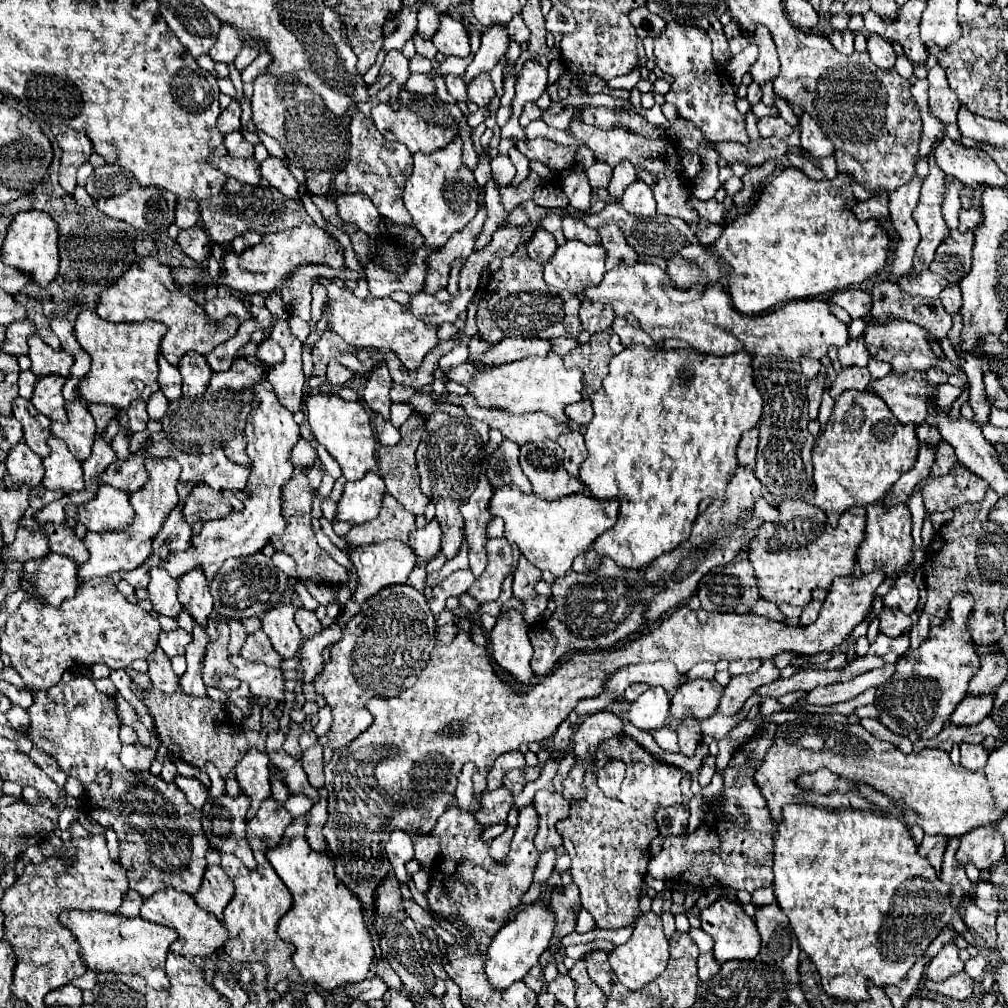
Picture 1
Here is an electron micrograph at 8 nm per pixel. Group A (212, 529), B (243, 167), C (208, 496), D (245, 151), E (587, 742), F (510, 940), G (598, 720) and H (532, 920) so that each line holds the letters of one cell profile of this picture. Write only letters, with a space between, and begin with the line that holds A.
A
B
C
D
E G
F H

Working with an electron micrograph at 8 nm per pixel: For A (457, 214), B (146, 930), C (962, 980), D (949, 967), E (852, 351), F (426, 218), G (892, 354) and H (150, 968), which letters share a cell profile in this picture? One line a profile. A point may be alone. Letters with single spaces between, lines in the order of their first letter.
A F
B H
C
D
E
G

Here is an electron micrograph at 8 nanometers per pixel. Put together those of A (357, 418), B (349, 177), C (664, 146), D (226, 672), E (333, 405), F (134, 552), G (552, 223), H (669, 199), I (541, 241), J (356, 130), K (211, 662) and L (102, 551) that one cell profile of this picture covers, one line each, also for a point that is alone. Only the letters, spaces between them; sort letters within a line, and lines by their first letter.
A E
B J
C H
D K
F L
G
I

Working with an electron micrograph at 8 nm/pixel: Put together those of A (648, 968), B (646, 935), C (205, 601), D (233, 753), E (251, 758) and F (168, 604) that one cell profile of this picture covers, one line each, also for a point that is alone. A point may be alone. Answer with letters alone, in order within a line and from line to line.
A B
C
D
E
F

